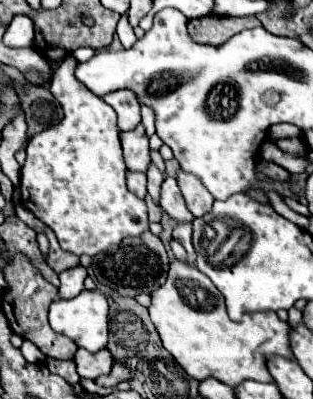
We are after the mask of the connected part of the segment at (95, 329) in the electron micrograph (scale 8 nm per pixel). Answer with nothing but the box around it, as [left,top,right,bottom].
[49,289,109,353]

